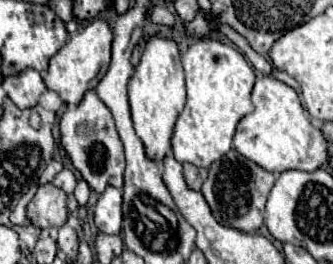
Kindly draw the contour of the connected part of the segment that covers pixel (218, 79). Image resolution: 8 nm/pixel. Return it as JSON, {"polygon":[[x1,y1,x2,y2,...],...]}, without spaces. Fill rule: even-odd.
{"polygon":[[201,38,187,48,181,56,187,80,187,104,177,116,171,150,177,162,191,162,201,168,209,168,215,160,231,150,231,140,237,122,253,110,251,90,255,84,255,72,245,56,231,44]]}

